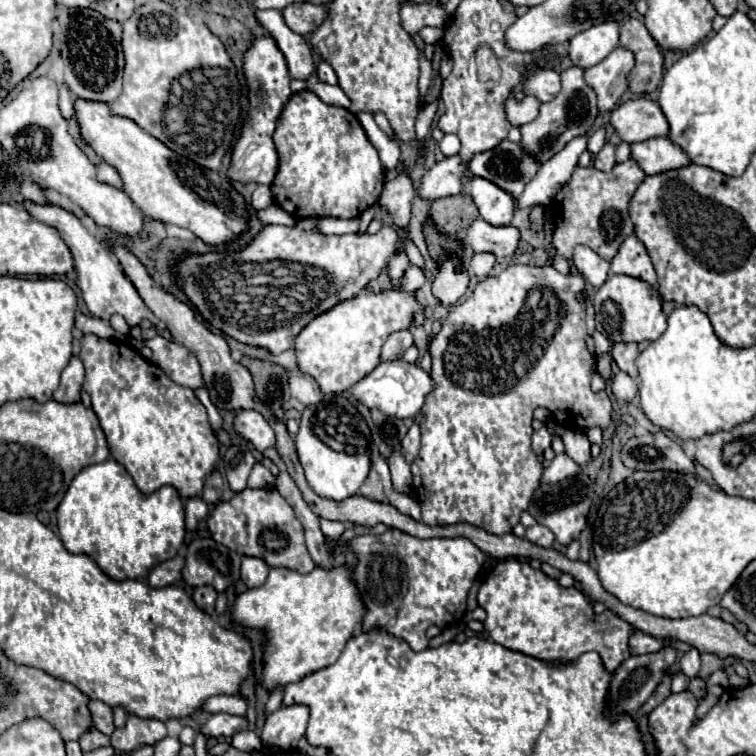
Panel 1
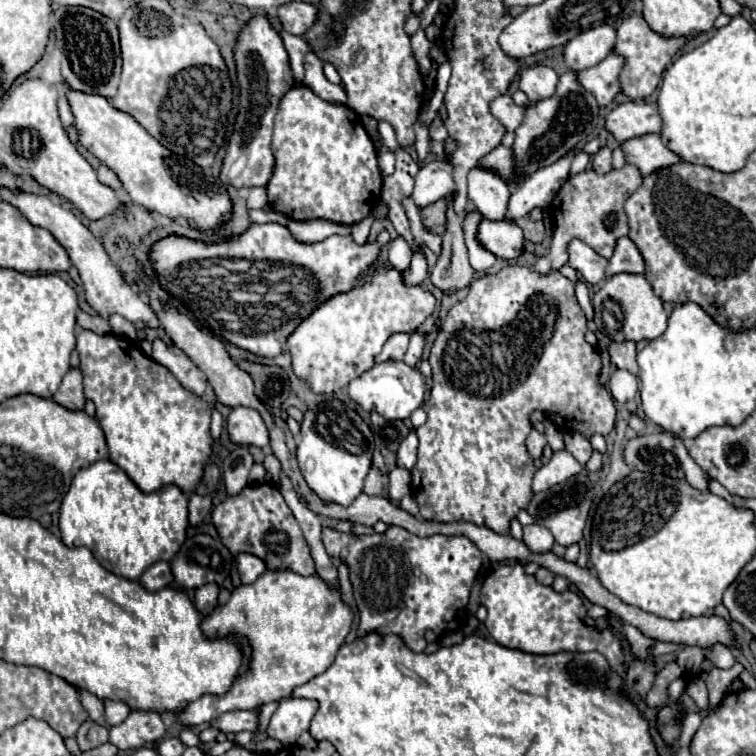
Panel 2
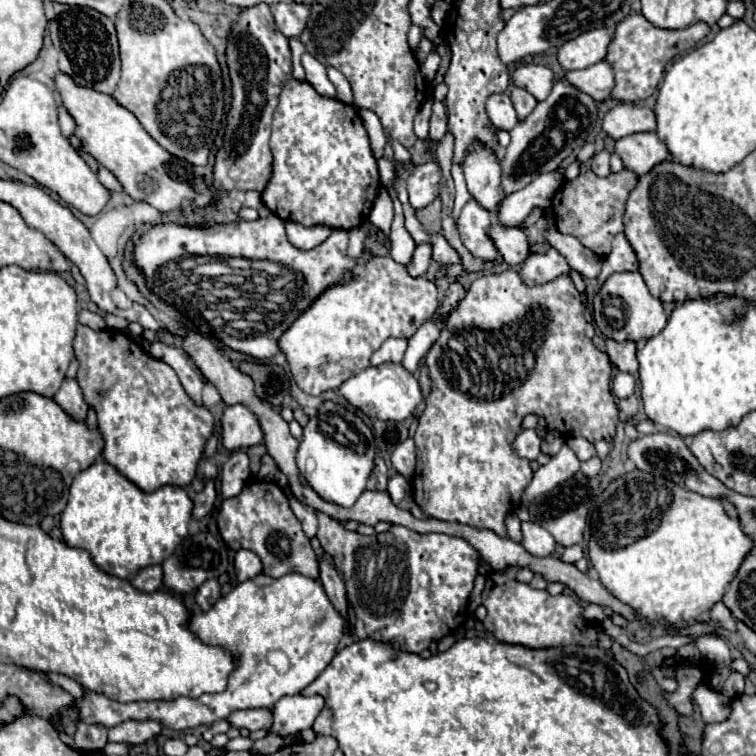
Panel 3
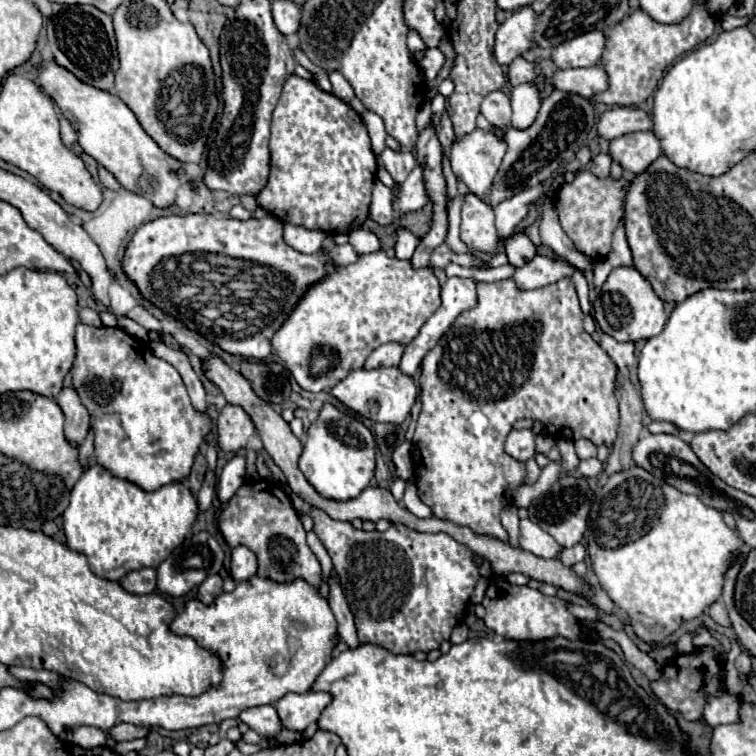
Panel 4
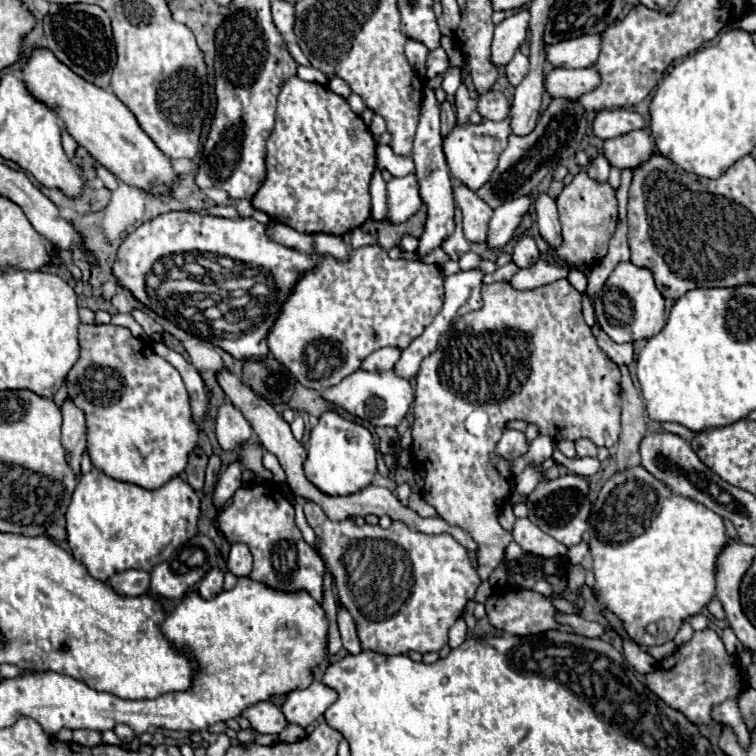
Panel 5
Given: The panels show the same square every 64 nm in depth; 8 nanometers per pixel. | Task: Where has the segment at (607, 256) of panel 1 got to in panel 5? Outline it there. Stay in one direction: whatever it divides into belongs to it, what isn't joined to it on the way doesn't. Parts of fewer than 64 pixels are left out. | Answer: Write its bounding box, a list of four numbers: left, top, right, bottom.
[510,172,618,290]

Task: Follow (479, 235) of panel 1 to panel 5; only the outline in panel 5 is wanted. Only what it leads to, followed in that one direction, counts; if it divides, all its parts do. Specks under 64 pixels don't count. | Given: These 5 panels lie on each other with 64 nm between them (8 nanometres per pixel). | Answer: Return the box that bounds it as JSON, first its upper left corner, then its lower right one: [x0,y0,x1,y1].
[512,236,540,268]

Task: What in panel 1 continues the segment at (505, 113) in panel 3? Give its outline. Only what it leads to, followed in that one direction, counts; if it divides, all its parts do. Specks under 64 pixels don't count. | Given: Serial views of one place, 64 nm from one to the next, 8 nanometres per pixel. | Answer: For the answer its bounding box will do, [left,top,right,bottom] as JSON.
[504,96,540,126]

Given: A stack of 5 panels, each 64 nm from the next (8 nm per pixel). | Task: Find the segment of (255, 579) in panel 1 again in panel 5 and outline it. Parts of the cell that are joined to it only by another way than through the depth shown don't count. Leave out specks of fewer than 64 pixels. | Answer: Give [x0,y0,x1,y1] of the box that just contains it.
[226,544,252,578]

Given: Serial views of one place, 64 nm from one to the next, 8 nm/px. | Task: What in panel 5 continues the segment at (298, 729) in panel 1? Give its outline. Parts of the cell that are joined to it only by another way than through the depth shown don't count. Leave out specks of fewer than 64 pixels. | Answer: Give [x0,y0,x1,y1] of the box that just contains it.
[282,678,336,728]

